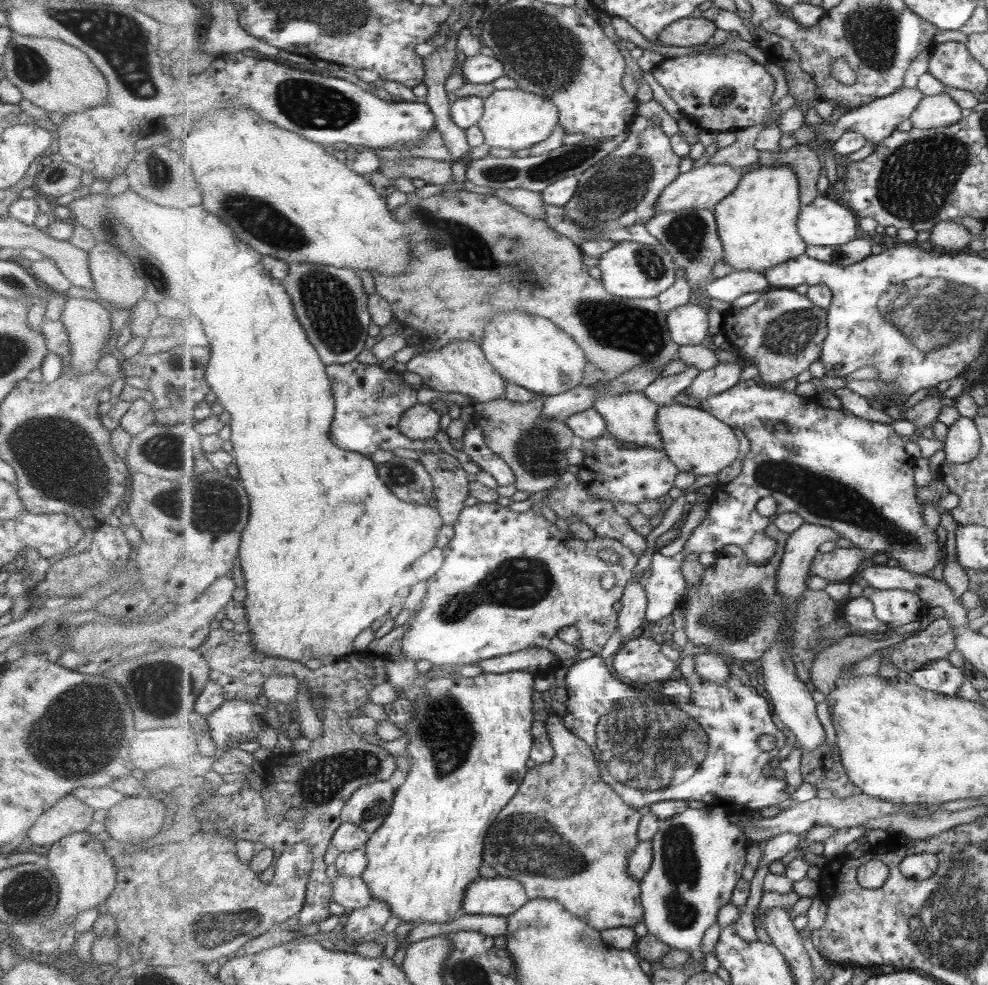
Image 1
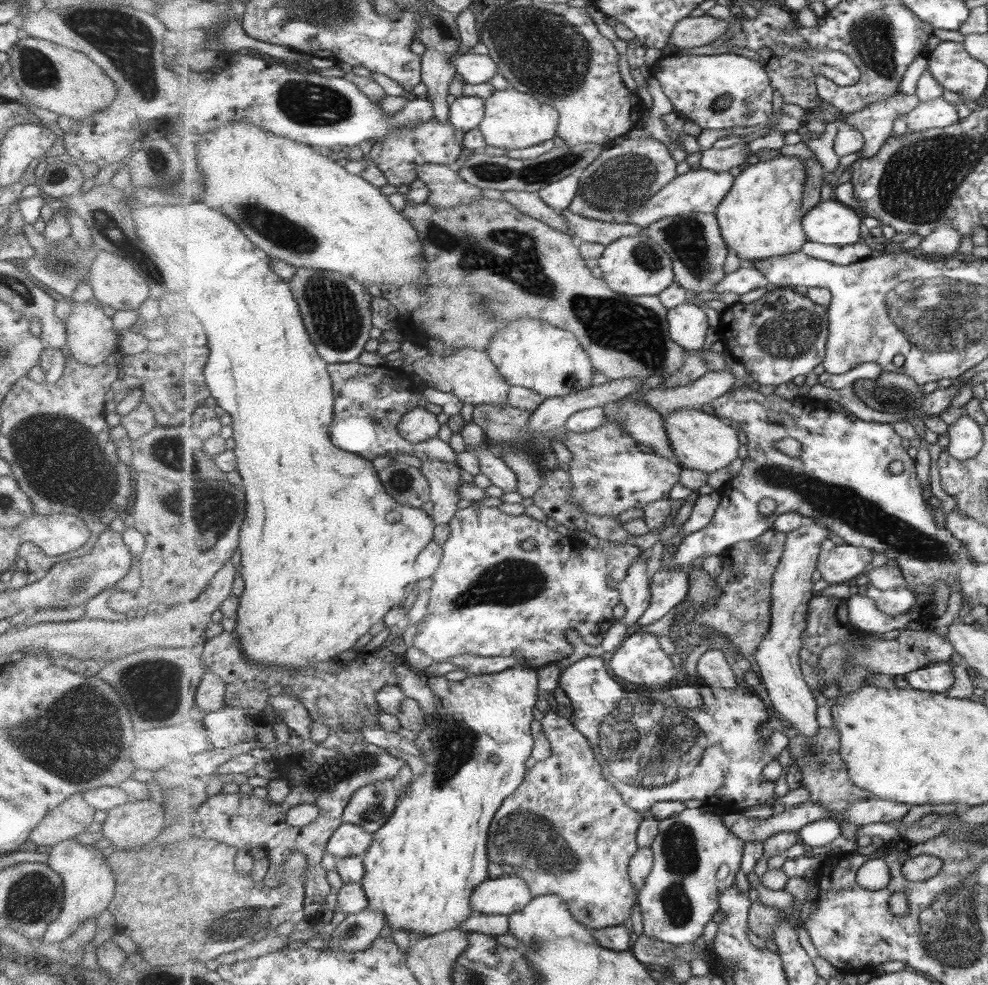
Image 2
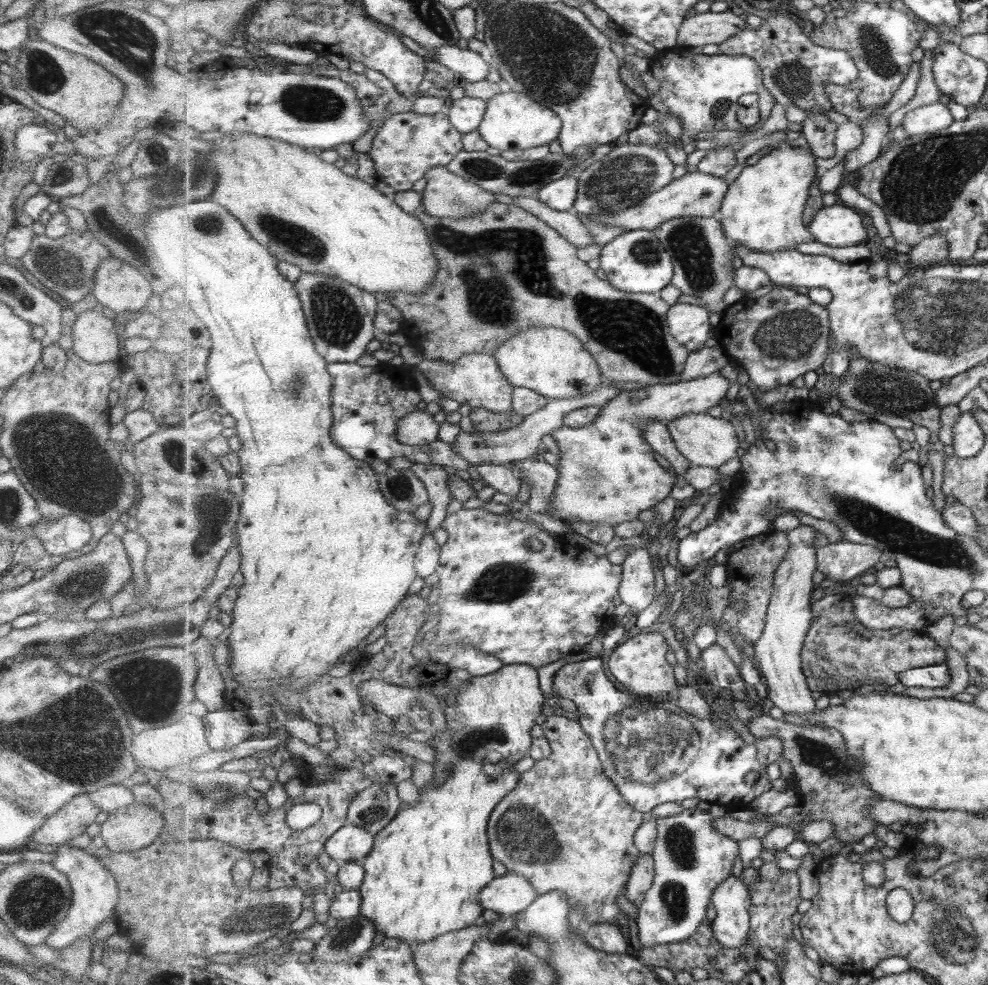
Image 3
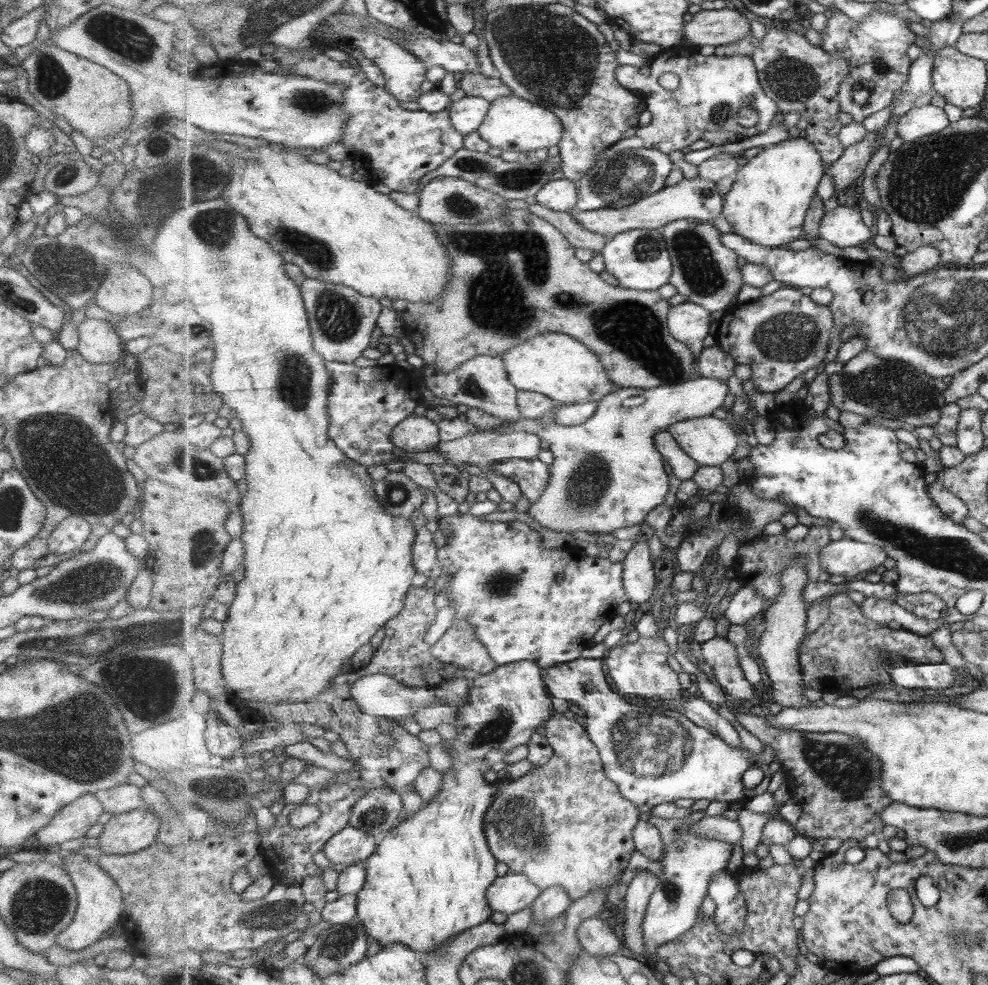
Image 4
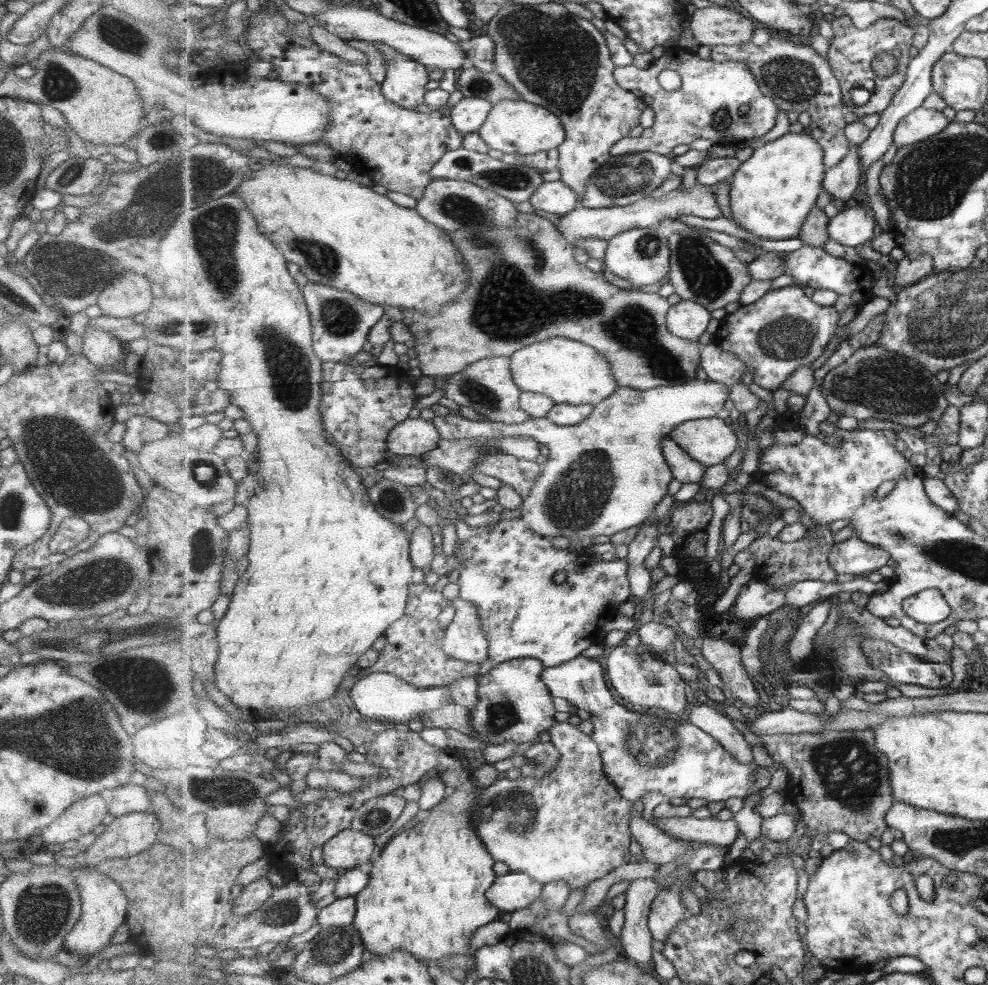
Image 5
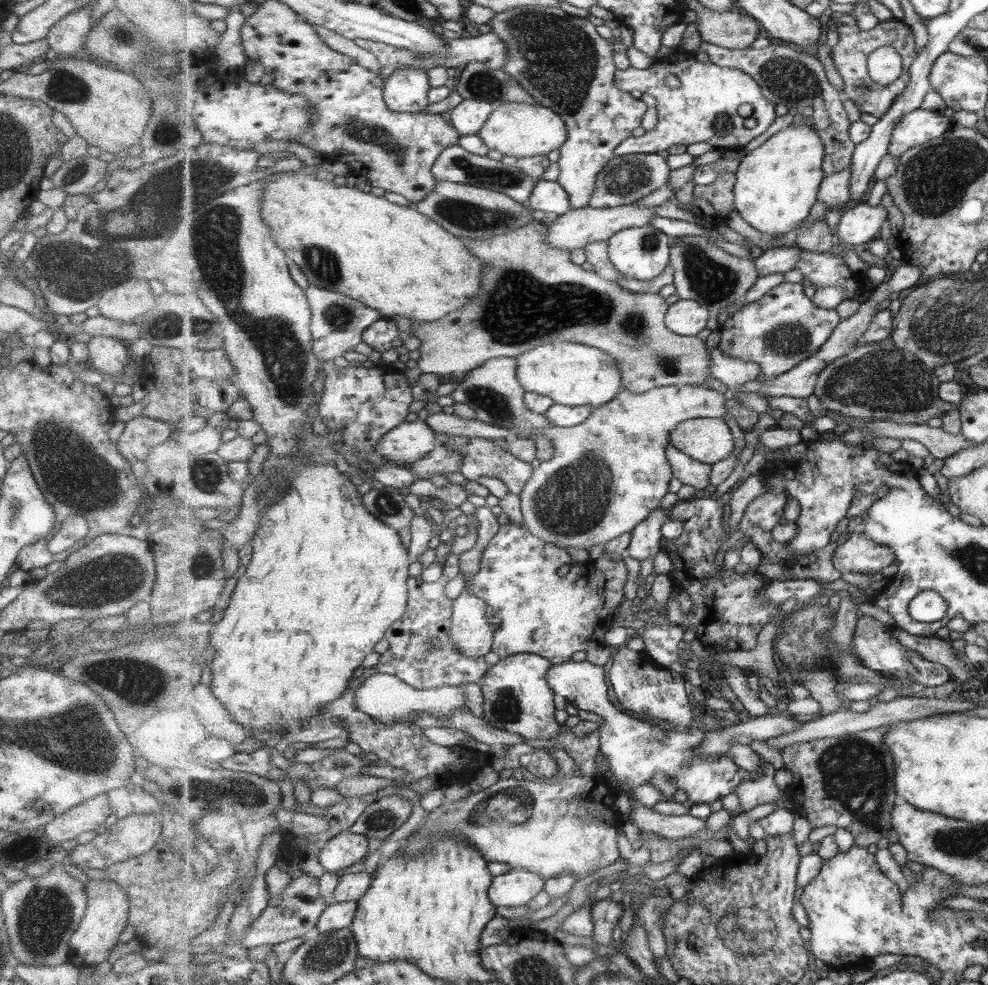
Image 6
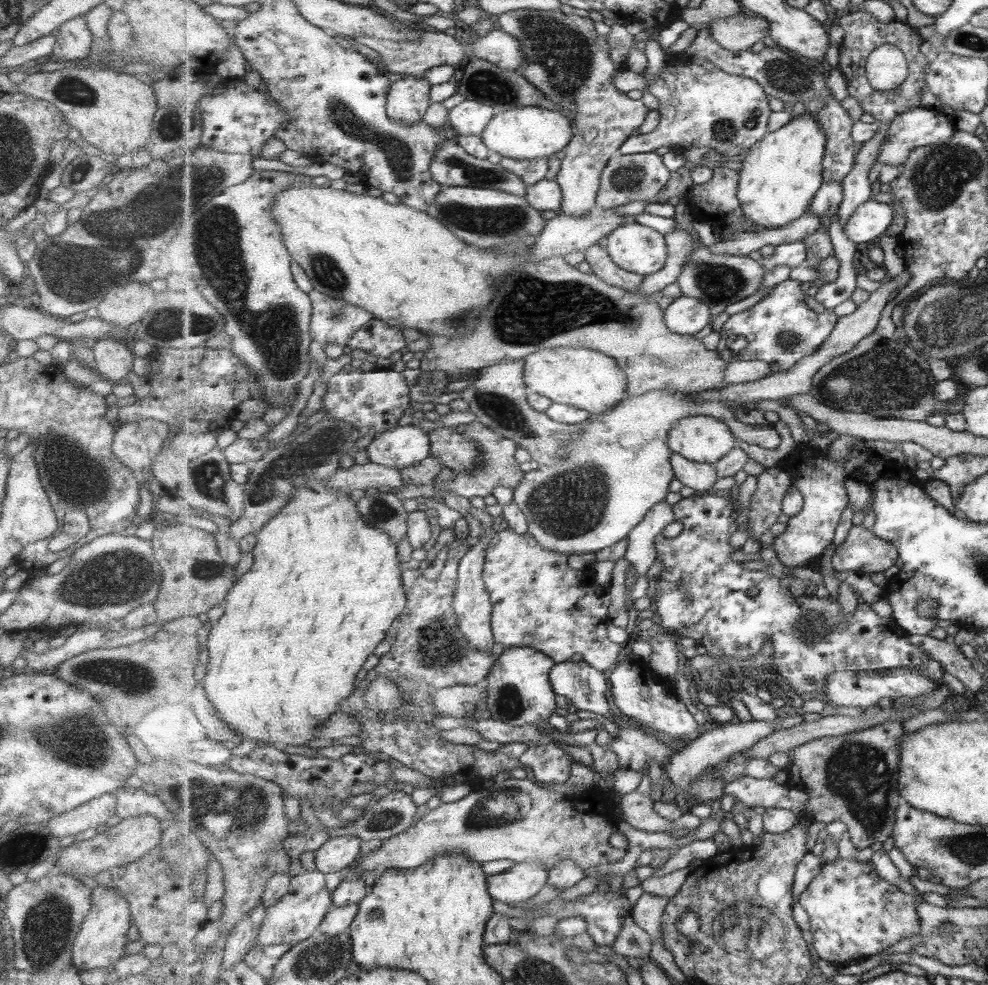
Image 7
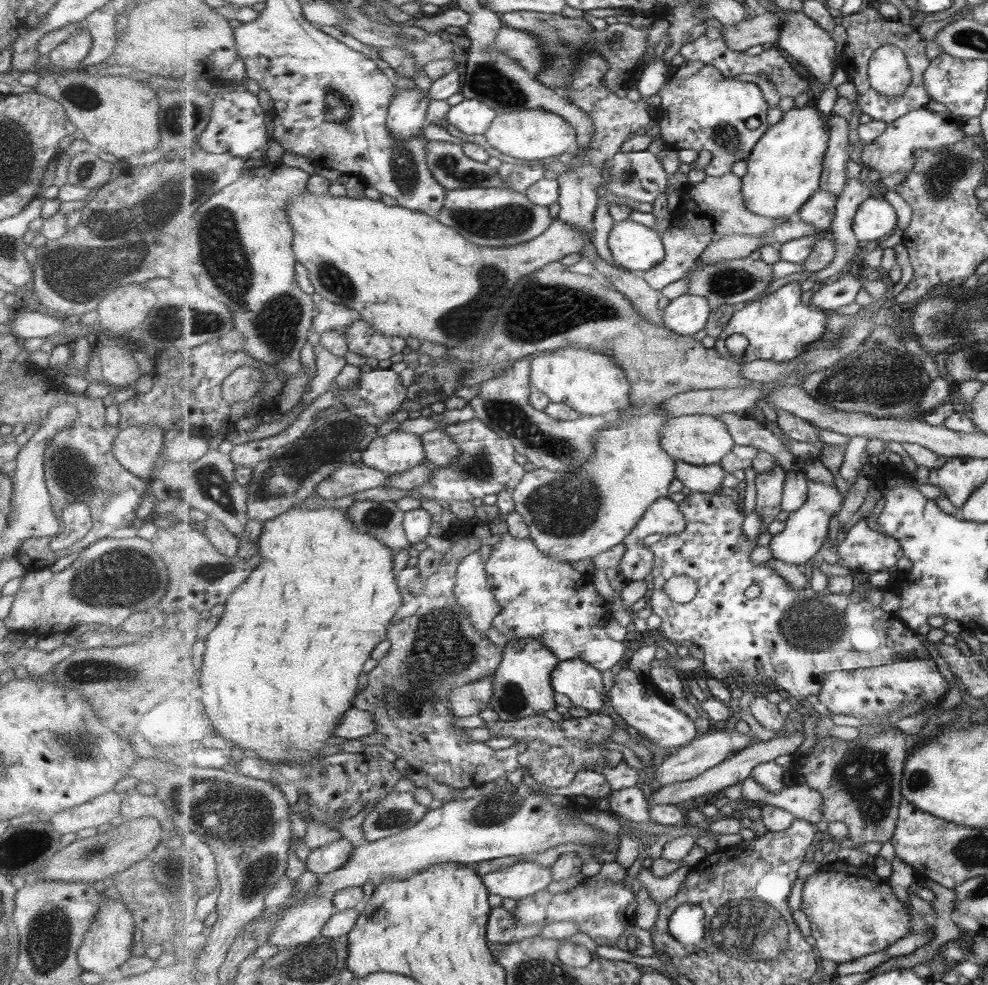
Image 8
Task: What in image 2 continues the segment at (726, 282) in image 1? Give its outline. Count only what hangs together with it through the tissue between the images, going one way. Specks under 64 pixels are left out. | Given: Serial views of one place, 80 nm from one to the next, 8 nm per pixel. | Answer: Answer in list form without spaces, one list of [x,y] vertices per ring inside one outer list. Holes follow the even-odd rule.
[[[741,265],[739,269],[729,273],[721,282],[718,282],[713,292],[734,292],[737,294],[747,294],[757,288],[770,288],[771,283],[767,277],[757,267],[751,265]]]

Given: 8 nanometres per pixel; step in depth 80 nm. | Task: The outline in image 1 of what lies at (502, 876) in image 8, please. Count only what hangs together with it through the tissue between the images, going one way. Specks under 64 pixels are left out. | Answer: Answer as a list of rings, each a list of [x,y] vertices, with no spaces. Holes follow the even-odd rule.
[[[487,877],[470,884],[463,901],[463,912],[508,917],[529,902],[526,888],[519,880]]]

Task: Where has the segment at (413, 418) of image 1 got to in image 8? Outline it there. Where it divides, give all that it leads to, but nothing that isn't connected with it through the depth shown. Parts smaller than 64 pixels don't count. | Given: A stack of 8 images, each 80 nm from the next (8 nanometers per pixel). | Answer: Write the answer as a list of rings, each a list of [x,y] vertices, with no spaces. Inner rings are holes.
[[[393,431],[375,437],[362,451],[360,463],[393,476],[421,465],[426,450],[420,436]]]

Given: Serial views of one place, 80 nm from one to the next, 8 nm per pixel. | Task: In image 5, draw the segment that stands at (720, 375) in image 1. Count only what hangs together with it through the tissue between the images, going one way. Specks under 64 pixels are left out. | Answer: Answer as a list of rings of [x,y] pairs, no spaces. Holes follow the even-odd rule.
[[[710,379],[707,381],[695,380],[686,384],[674,386],[657,387],[649,391],[639,391],[635,388],[620,387],[618,391],[615,392],[614,396],[611,396],[610,398],[607,398],[603,400],[603,402],[596,405],[596,408],[593,414],[591,414],[590,418],[587,418],[587,420],[585,420],[582,424],[576,426],[558,426],[547,418],[531,418],[531,420],[527,421],[527,423],[519,425],[509,425],[501,422],[490,421],[475,422],[457,414],[437,416],[432,420],[432,422],[439,430],[439,433],[441,433],[442,438],[447,440],[463,440],[465,438],[479,438],[480,436],[484,436],[485,438],[529,436],[529,438],[532,438],[537,442],[546,444],[550,448],[550,456],[547,458],[545,463],[541,464],[541,476],[539,476],[539,480],[537,480],[535,488],[531,490],[531,494],[529,494],[527,498],[524,498],[523,504],[520,508],[521,517],[528,522],[531,529],[534,529],[534,531],[539,533],[541,536],[550,539],[555,538],[556,536],[566,536],[570,538],[571,541],[573,540],[573,542],[580,542],[582,545],[588,546],[591,544],[589,540],[591,540],[591,538],[595,538],[595,536],[612,537],[618,532],[626,531],[628,528],[642,526],[645,522],[649,522],[649,520],[651,520],[651,516],[653,516],[653,512],[655,512],[657,504],[659,504],[659,502],[661,502],[665,496],[669,495],[669,482],[675,480],[674,472],[671,470],[662,449],[662,442],[665,440],[665,437],[673,432],[677,426],[687,423],[688,421],[713,419],[716,418],[716,416],[719,416],[719,412],[723,410],[725,400],[727,400],[727,398],[729,399],[729,392],[730,389],[725,384],[717,383],[711,381]]]

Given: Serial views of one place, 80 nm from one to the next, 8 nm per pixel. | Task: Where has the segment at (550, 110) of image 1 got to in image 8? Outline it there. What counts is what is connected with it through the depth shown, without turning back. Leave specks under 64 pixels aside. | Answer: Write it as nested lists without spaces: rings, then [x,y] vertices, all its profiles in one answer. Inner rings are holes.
[[[539,108],[501,114],[494,120],[484,137],[491,148],[500,151],[502,158],[521,161],[558,158],[565,152],[577,154],[579,147],[578,132],[570,121],[554,112],[547,112],[547,110]]]

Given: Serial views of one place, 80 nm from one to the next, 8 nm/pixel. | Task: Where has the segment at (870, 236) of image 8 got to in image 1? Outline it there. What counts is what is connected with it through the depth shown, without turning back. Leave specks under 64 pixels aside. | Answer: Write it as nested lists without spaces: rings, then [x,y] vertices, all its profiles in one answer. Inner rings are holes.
[[[833,196],[816,198],[811,204],[803,205],[798,218],[801,236],[808,245],[841,246],[857,239],[857,225],[859,217],[847,205]]]

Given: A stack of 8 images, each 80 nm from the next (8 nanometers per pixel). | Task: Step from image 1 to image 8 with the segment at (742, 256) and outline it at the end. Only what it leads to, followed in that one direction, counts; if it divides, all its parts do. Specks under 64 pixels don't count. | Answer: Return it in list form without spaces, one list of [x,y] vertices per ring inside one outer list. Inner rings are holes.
[[[813,101],[802,108],[793,107],[783,114],[782,119],[765,132],[747,159],[747,174],[742,177],[746,205],[761,216],[782,219],[797,215],[801,207],[820,189],[820,180],[830,145],[830,132],[826,116],[819,112]]]

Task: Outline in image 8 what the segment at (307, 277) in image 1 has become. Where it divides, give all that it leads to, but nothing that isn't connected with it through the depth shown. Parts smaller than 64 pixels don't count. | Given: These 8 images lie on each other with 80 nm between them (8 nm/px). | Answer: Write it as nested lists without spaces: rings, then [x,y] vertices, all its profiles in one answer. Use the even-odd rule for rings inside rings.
[[[317,292],[312,296],[319,308],[319,314],[314,318],[313,330],[319,335],[329,330],[336,330],[345,336],[344,332],[351,323],[362,320],[362,314],[348,306],[325,300]]]

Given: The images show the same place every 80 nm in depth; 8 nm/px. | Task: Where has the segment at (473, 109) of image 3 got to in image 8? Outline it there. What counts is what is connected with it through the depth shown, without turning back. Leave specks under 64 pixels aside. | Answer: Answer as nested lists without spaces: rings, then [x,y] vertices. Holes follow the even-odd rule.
[[[463,99],[460,103],[451,107],[447,114],[448,123],[453,132],[457,132],[464,138],[468,134],[484,135],[490,130],[497,118],[497,110],[490,104],[477,99]]]

